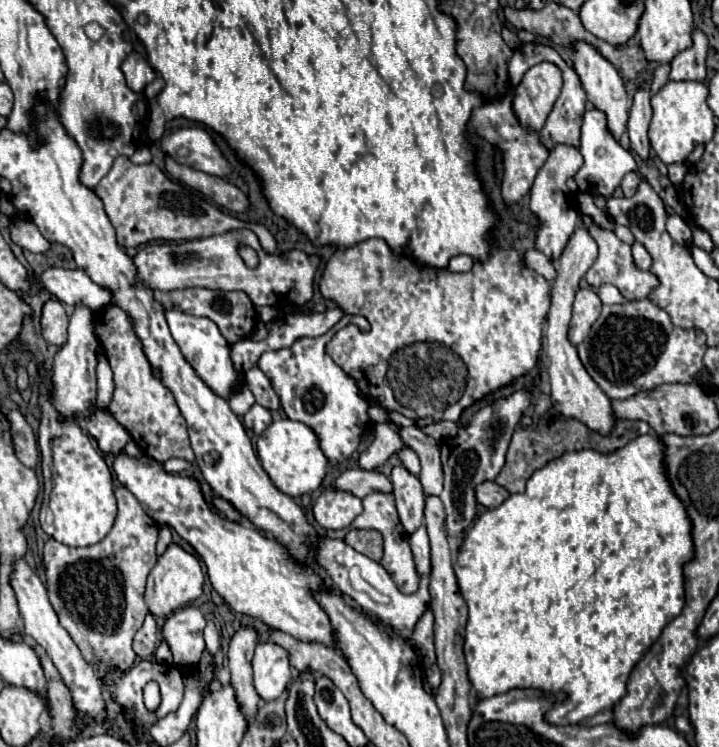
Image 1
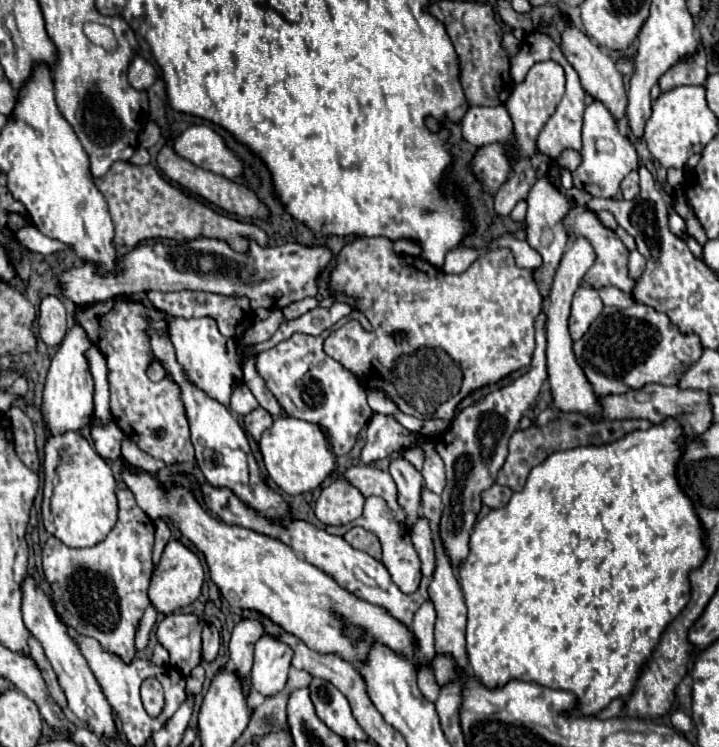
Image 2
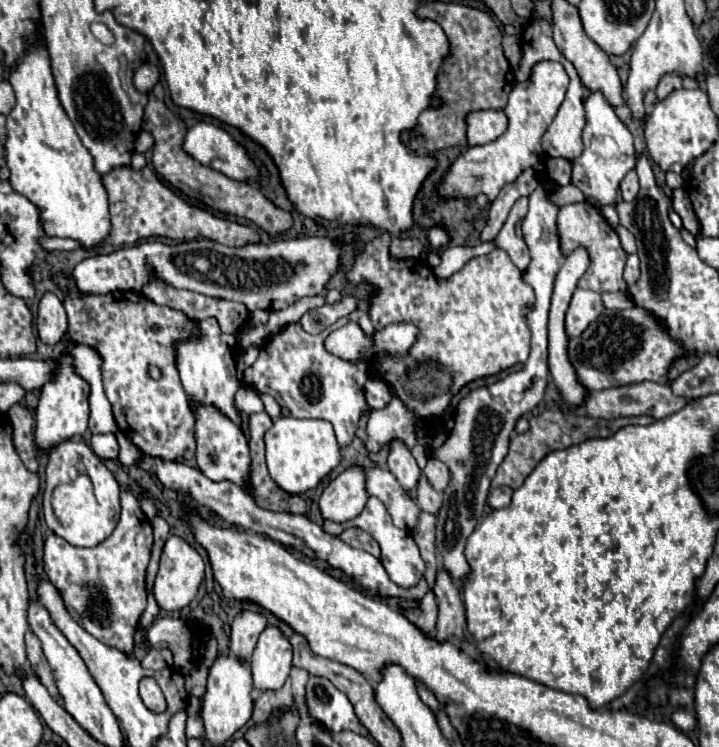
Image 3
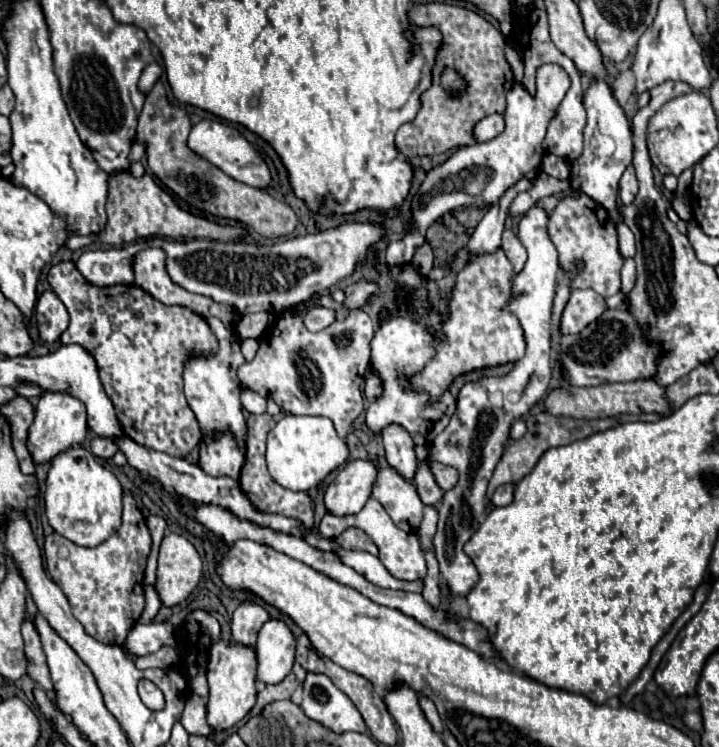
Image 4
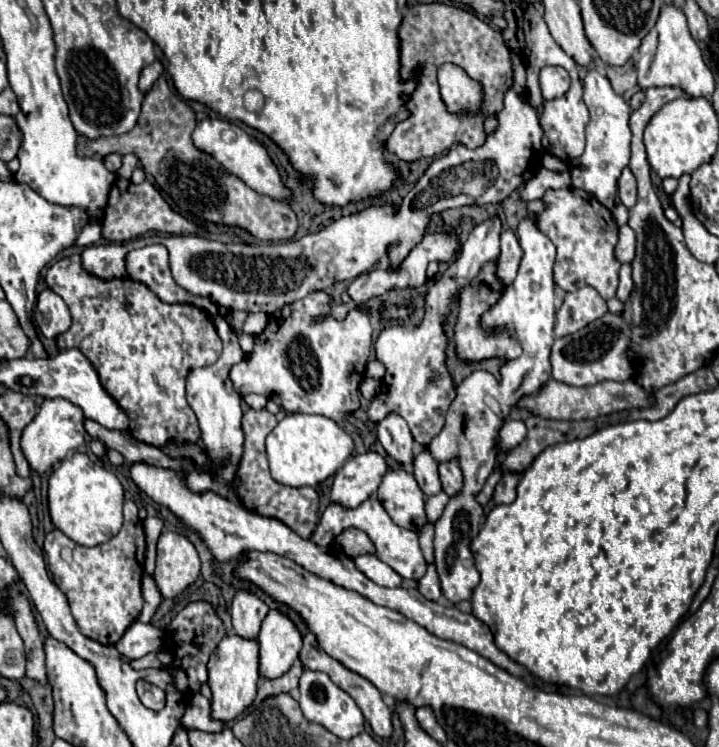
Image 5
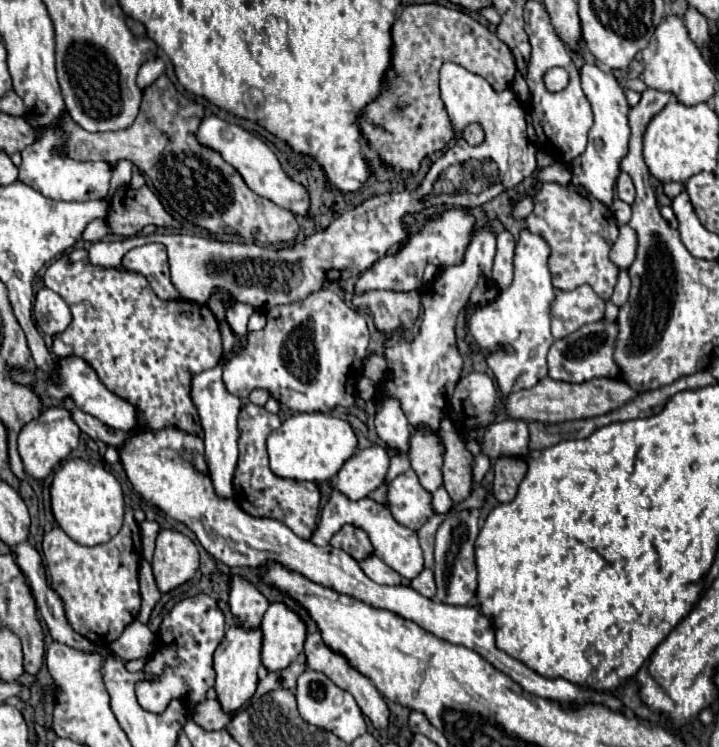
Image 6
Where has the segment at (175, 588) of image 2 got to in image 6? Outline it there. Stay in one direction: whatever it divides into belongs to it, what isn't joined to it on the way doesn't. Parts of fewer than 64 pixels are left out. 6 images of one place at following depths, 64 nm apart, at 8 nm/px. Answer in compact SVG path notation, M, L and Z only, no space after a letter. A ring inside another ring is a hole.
M160 530L152 570L158 590L164 594L192 580L198 572L198 550L194 542L176 530Z

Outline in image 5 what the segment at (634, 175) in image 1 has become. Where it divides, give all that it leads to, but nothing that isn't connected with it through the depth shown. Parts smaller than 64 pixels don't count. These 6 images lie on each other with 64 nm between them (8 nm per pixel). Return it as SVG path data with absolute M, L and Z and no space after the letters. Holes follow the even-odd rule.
M630 168L622 170L622 176L618 180L618 196L626 208L632 208L636 204L636 178Z

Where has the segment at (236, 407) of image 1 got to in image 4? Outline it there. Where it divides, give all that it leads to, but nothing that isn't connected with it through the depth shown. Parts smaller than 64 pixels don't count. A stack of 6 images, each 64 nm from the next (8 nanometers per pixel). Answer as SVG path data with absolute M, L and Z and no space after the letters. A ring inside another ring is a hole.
M242 388L240 392L240 402L242 402L242 408L250 414L262 414L266 412L266 398L248 390L248 388Z

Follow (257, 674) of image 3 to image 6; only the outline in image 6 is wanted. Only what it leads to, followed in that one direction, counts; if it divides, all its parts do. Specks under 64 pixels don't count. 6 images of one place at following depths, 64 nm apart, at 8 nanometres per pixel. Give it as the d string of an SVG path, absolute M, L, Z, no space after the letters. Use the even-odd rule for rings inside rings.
M270 604L262 618L262 664L268 672L288 668L302 652L306 626L284 604Z

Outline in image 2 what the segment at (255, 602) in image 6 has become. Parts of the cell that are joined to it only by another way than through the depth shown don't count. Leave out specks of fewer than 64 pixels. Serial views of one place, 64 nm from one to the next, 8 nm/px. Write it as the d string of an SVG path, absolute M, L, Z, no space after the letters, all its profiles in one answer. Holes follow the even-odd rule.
M242 620L236 624L232 630L232 640L230 640L230 664L234 672L242 678L244 682L244 694L250 694L250 672L252 672L252 652L260 636L264 634L262 624L256 620Z

